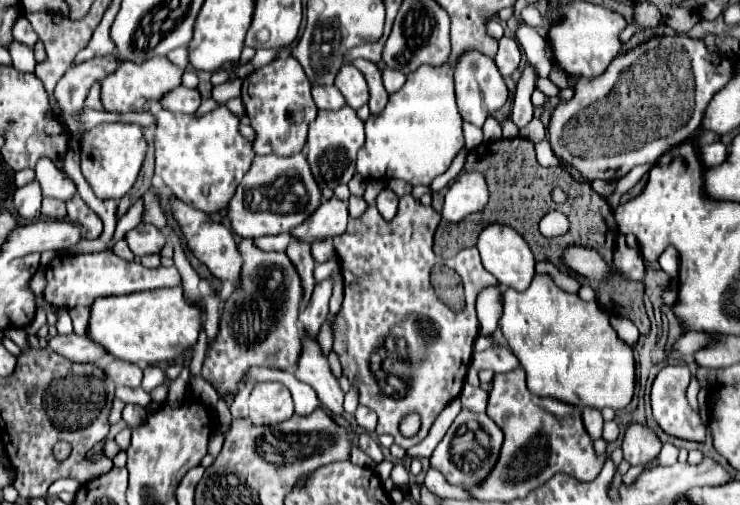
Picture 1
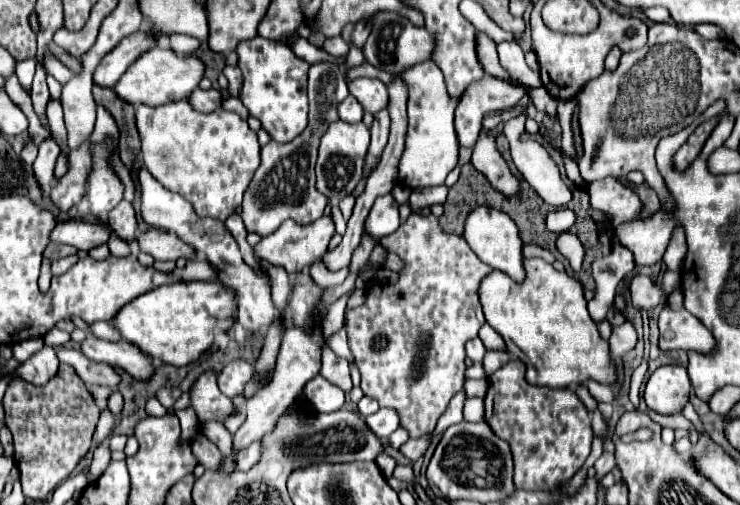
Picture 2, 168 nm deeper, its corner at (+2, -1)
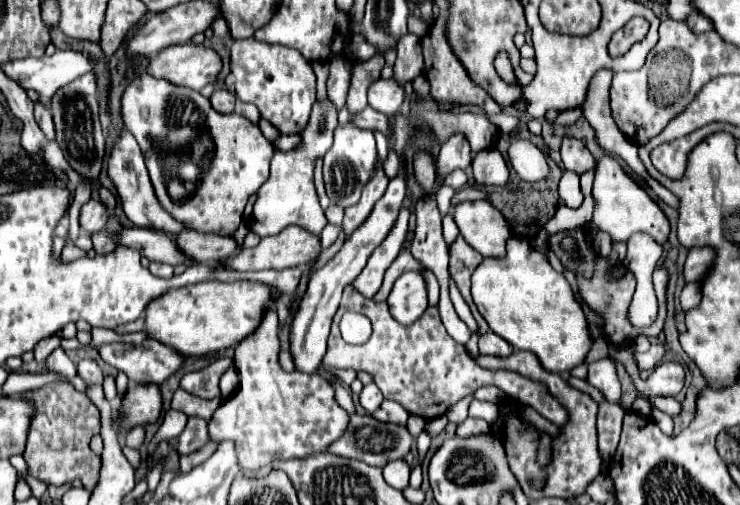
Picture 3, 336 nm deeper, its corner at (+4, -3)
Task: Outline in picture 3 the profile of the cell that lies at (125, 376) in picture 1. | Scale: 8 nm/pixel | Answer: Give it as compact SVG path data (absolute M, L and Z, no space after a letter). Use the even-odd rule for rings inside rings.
M82 360L78 362L78 376L86 382L86 384L102 384L104 374L100 370L100 366L94 360Z

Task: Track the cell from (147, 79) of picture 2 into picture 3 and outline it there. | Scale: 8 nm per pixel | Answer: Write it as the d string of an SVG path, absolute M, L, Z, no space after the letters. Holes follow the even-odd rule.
M184 44L184 46L168 46L162 52L158 52L146 66L146 72L154 78L162 78L174 86L184 86L192 90L202 90L206 84L212 84L216 76L222 70L222 60L212 48L196 46L196 44Z

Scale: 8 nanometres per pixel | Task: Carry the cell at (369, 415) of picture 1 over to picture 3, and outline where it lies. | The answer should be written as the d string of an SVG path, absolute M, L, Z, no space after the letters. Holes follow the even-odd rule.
M368 384L368 386L364 386L364 390L360 392L360 404L362 404L362 408L364 408L366 412L370 412L370 414L382 404L382 400L384 400L384 396L380 394L380 390L378 390L376 384Z

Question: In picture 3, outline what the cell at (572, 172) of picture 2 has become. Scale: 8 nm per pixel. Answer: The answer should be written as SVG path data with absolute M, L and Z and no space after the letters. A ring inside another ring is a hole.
M591 195L584 196L582 206L580 208L568 208L568 206L560 206L558 212L546 222L546 226L540 230L538 238L534 240L538 246L546 246L546 236L554 234L554 232L566 232L566 230L574 230L582 224L588 224L592 220L594 212L594 200Z

